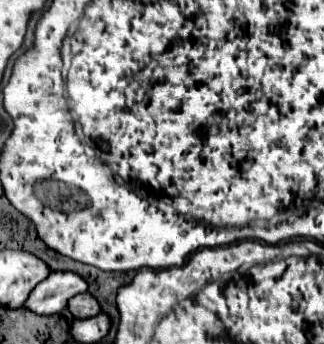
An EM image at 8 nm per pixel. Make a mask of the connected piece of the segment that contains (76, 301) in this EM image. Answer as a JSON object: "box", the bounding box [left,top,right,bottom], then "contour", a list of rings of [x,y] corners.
{"box":[68,292,102,318],"contour":[[[88,292],[70,298],[68,300],[68,308],[74,314],[74,318],[88,318],[88,316],[96,316],[96,314],[102,312],[98,300]]]}

